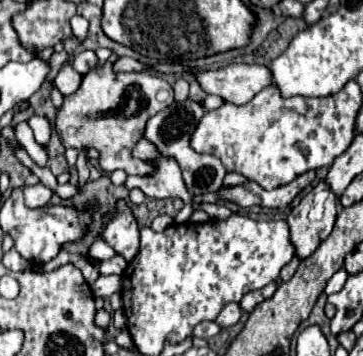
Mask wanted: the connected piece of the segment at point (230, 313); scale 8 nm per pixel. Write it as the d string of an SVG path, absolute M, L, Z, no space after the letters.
M227 303L227 307L223 307L223 311L217 315L215 323L219 327L231 327L231 325L235 325L239 321L239 317L241 317L239 303Z

